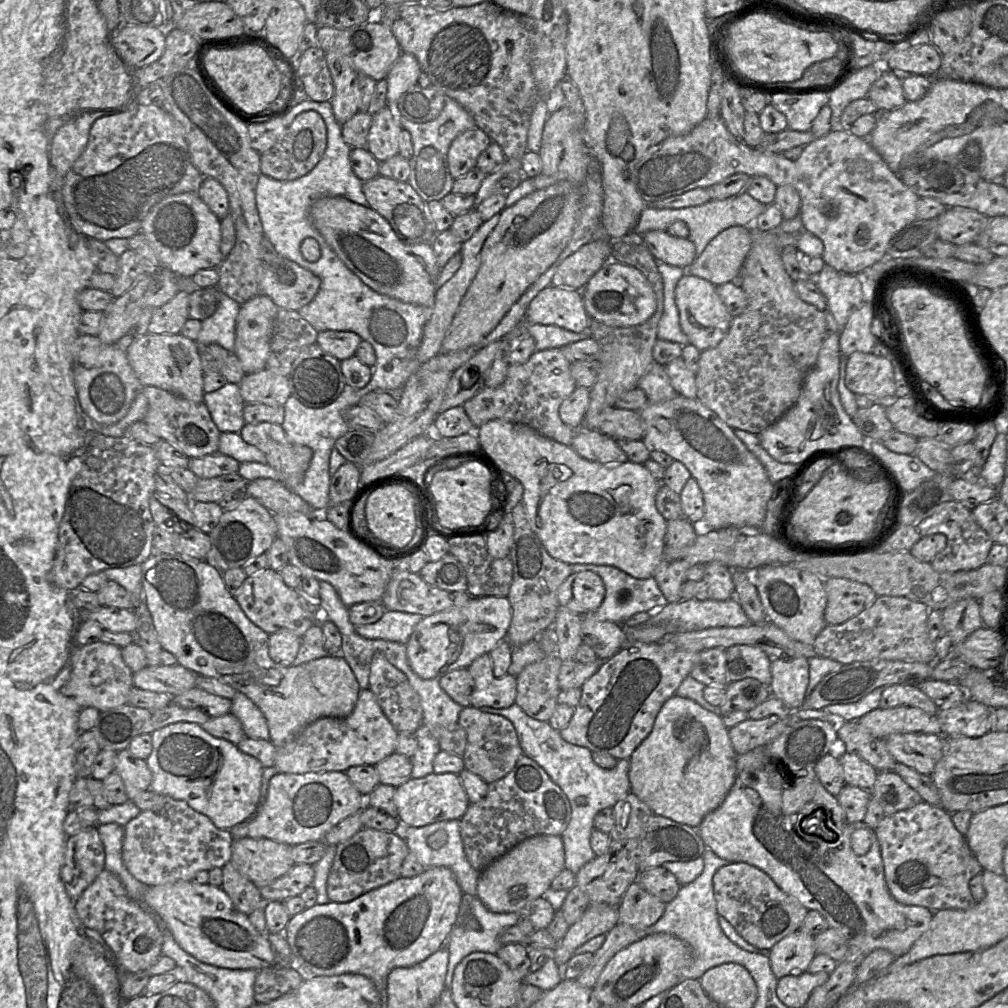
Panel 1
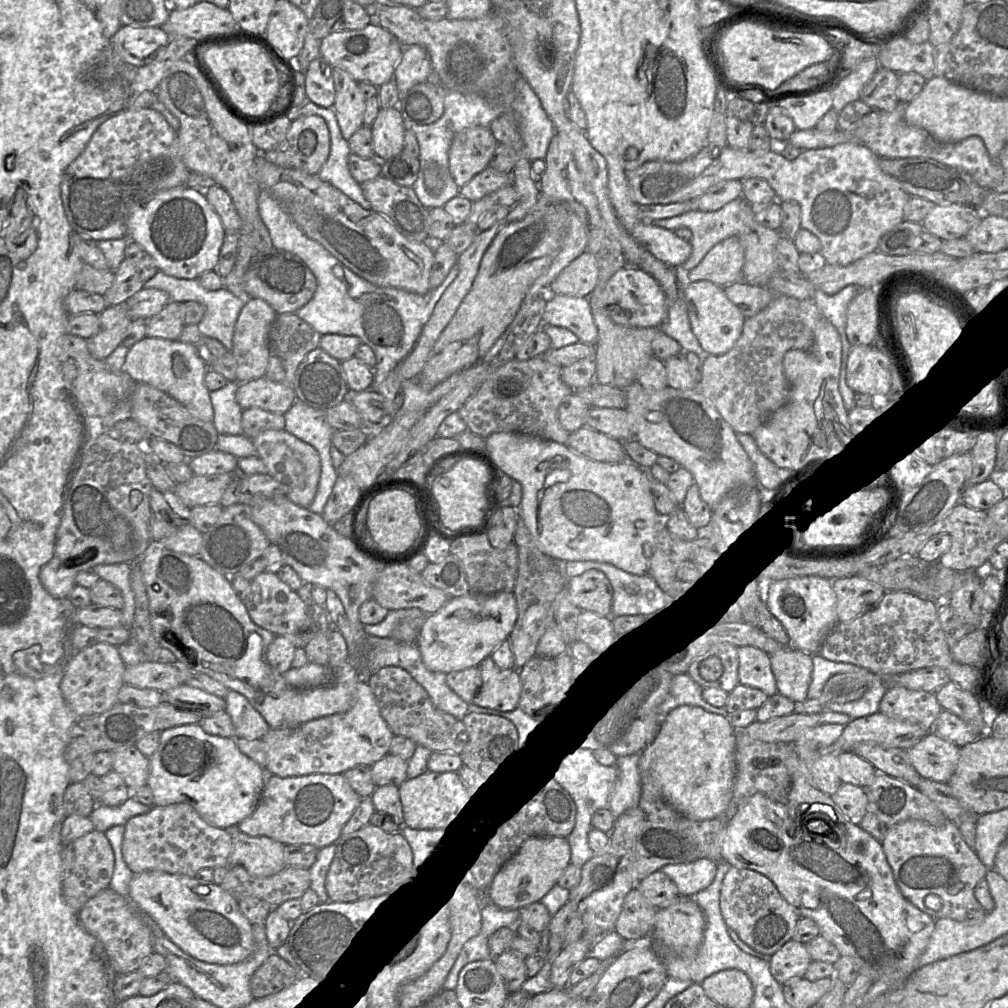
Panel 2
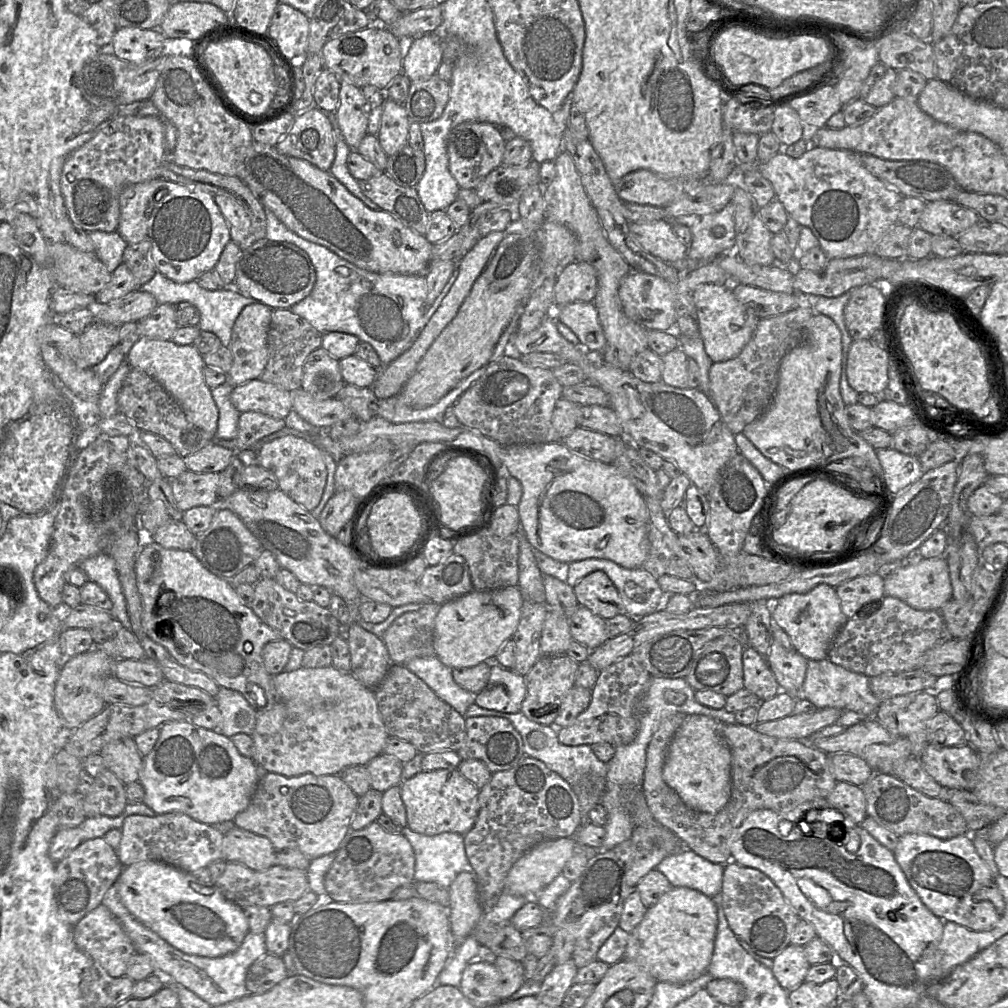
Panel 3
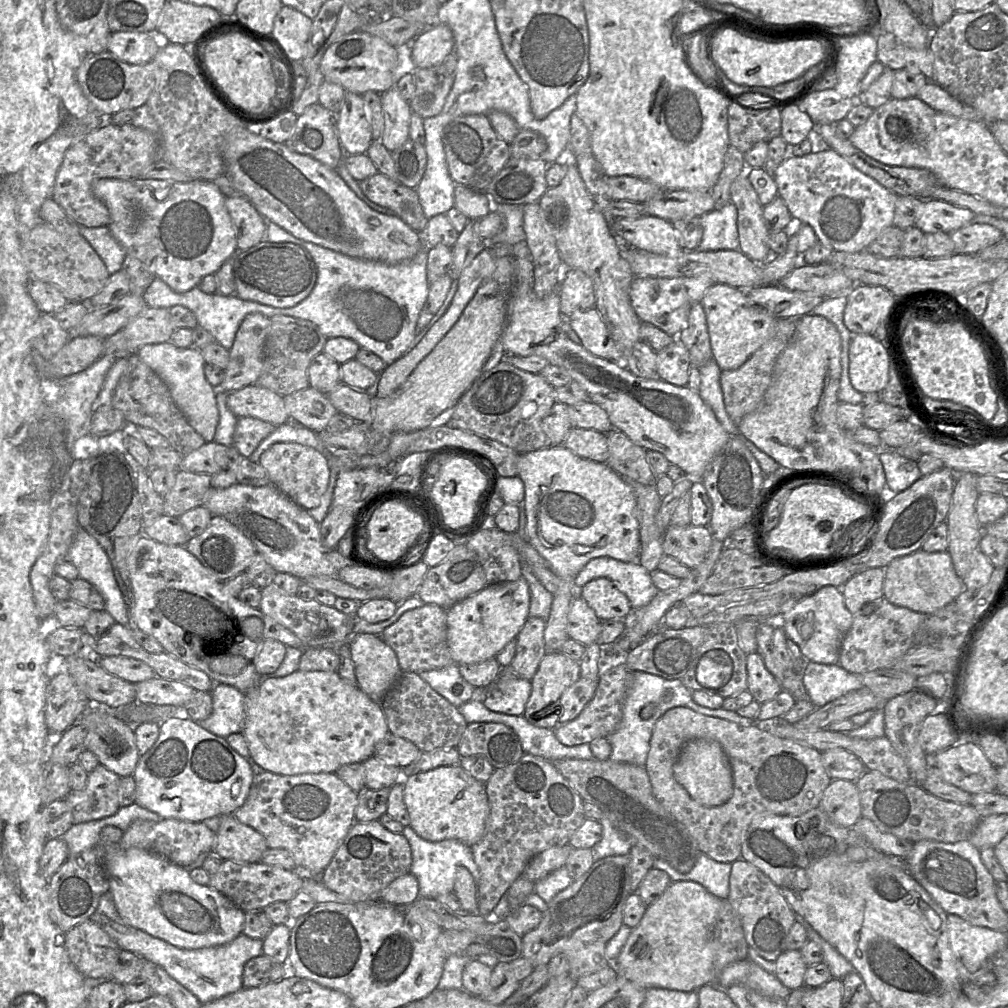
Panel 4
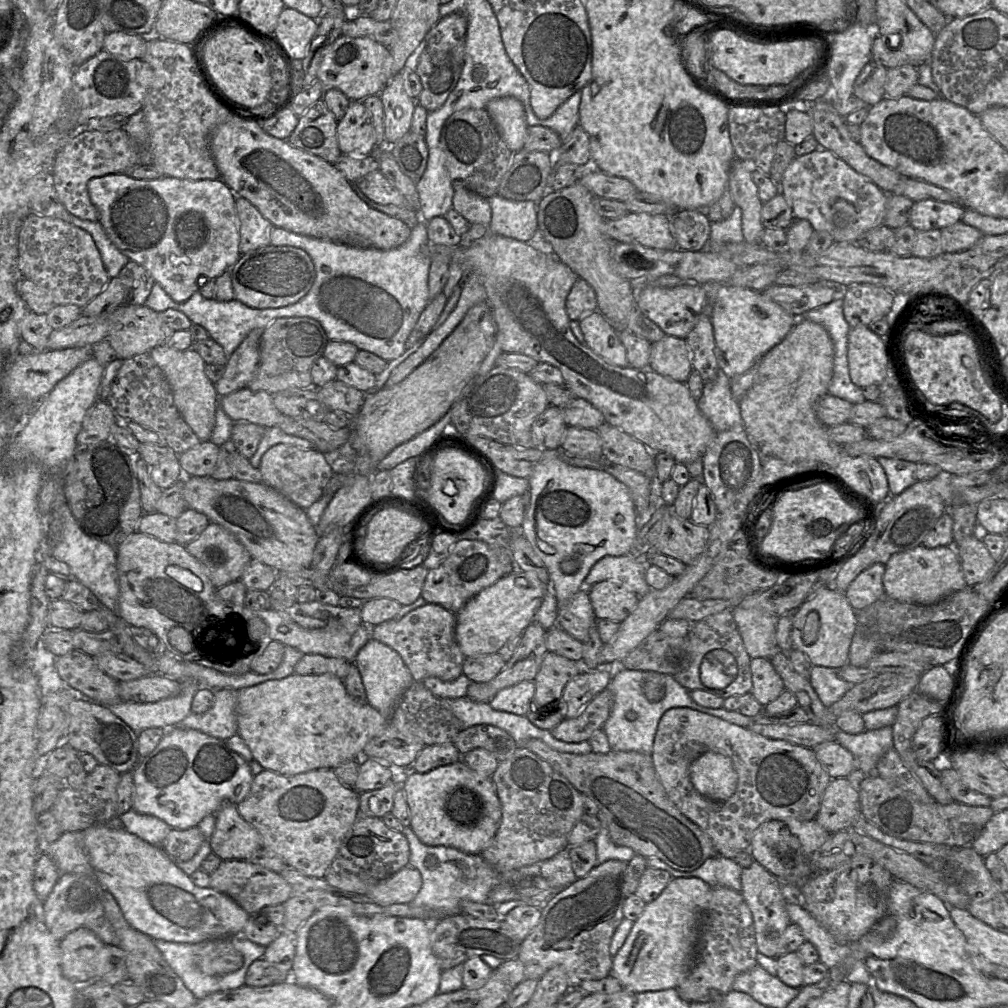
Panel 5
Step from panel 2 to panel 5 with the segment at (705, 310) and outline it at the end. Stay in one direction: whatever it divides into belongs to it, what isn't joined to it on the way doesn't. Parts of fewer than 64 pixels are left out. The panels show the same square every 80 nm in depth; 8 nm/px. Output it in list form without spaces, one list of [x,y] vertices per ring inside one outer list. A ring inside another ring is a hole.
[[[723,284],[714,290],[714,301],[709,307],[709,317],[713,326],[715,355],[719,368],[730,379],[748,371],[765,353],[788,335],[798,320],[798,318],[766,297],[763,291],[755,291],[729,284]]]

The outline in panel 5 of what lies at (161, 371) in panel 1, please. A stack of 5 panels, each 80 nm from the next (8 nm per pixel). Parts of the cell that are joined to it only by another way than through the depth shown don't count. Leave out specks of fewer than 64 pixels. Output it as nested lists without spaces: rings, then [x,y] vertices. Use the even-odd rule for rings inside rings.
[[[166,344],[149,351],[164,372],[173,393],[174,403],[184,421],[201,441],[210,439],[215,422],[215,411],[220,398],[214,384],[205,374],[205,362],[194,348],[176,350]]]

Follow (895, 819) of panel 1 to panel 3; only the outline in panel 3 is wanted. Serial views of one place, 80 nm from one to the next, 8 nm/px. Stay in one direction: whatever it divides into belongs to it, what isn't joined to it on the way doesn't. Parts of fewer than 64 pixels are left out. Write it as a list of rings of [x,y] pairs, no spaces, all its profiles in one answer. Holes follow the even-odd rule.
[[[971,833],[951,839],[925,834],[905,834],[893,851],[909,884],[924,905],[944,921],[953,921],[975,931],[988,931],[1001,915],[989,900],[978,900],[976,892],[994,880],[988,865],[977,853]]]

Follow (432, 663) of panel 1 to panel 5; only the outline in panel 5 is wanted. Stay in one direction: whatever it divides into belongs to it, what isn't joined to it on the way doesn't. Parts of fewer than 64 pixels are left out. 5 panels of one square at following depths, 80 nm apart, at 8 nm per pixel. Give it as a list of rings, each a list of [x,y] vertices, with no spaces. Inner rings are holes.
[[[514,570],[469,599],[456,613],[455,636],[463,655],[467,658],[496,653],[509,639],[522,634],[534,621],[545,589],[535,572]]]

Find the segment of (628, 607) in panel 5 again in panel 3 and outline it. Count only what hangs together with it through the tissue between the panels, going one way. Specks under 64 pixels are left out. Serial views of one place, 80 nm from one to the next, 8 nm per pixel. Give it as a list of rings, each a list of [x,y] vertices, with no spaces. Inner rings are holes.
[[[602,571],[583,577],[573,587],[578,604],[608,620],[623,614],[623,603],[611,579]]]

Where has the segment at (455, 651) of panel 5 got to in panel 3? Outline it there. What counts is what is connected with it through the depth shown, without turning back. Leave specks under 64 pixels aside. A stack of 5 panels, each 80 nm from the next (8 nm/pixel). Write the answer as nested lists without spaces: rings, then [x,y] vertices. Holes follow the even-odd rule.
[[[427,602],[419,610],[404,613],[393,621],[381,638],[388,650],[392,664],[404,665],[414,658],[435,656],[434,624],[440,606]]]

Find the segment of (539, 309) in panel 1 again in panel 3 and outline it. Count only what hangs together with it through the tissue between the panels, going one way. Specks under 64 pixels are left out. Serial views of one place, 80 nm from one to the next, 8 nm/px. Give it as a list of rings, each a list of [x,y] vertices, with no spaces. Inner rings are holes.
[[[574,302],[555,306],[552,313],[555,319],[578,337],[580,346],[590,354],[601,354],[606,346],[606,338],[593,303]]]

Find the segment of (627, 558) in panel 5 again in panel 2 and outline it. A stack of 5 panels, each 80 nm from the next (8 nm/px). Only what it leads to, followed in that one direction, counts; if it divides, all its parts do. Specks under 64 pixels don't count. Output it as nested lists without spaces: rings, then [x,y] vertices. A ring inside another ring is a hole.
[[[569,561],[564,563],[564,576],[567,580],[583,574],[587,570],[596,569],[603,572],[613,588],[613,600],[610,616],[640,615],[647,616],[669,605],[668,595],[659,587],[653,577],[633,575],[611,565],[595,561]]]

